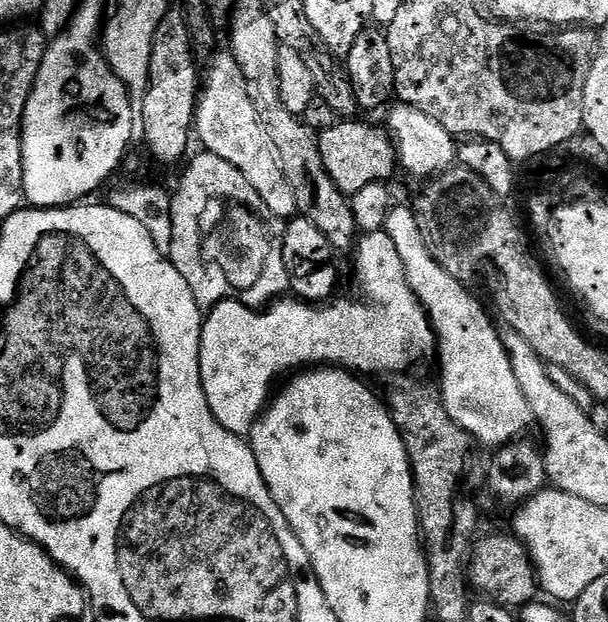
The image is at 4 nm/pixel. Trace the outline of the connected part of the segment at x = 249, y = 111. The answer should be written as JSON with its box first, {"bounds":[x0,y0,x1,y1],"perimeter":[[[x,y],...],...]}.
{"bounds":[194,50,298,222],"perimeter":[[[222,50],[209,57],[210,69],[205,69],[201,77],[201,88],[198,93],[198,106],[194,109],[194,127],[196,140],[203,149],[216,158],[224,158],[224,162],[232,162],[248,178],[252,190],[264,198],[264,206],[272,210],[279,220],[286,222],[298,212],[294,201],[294,191],[288,186],[288,178],[284,178],[284,170],[280,166],[280,158],[276,158],[276,150],[268,143],[260,122],[256,122],[256,110],[248,99],[248,90],[244,86],[244,74],[236,66],[236,58],[229,51]]]}

